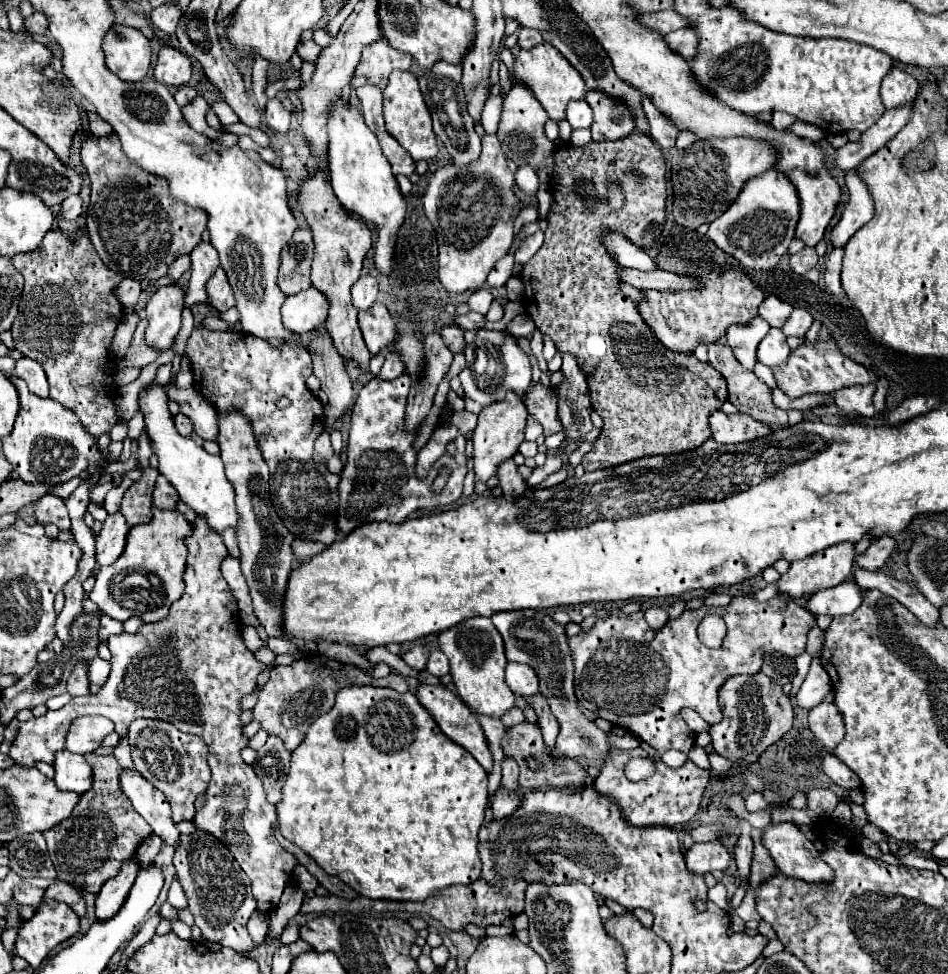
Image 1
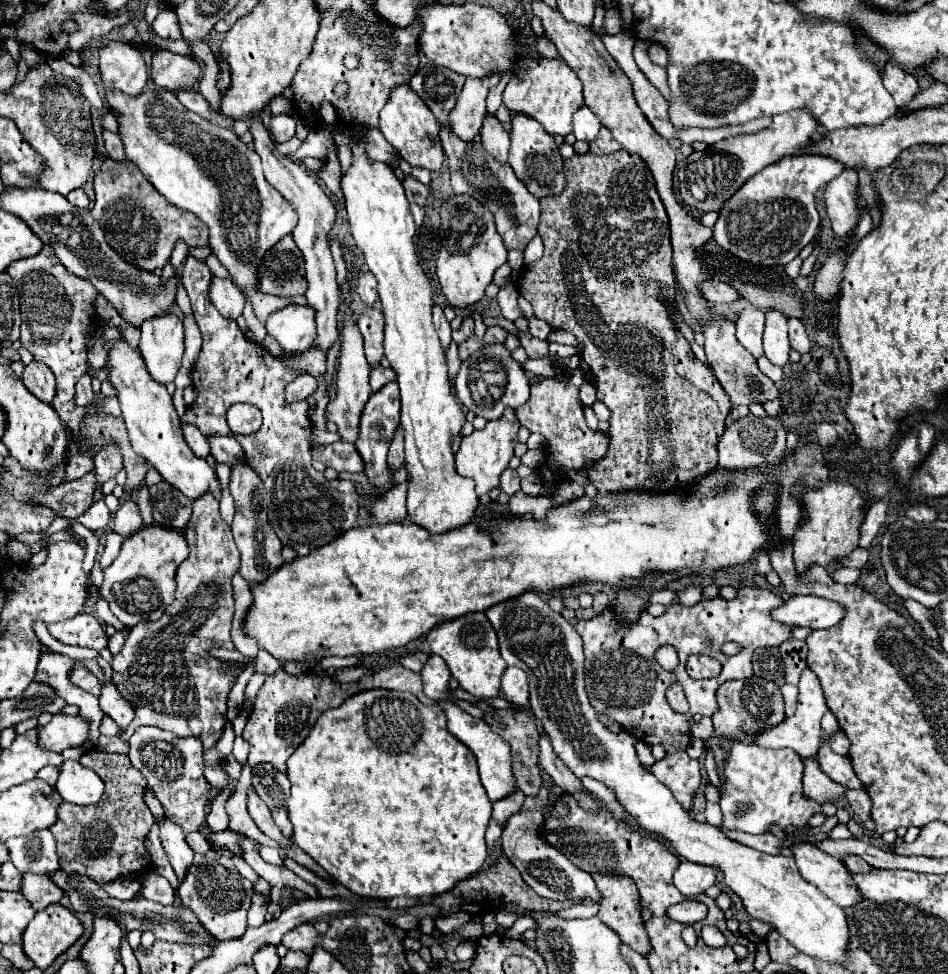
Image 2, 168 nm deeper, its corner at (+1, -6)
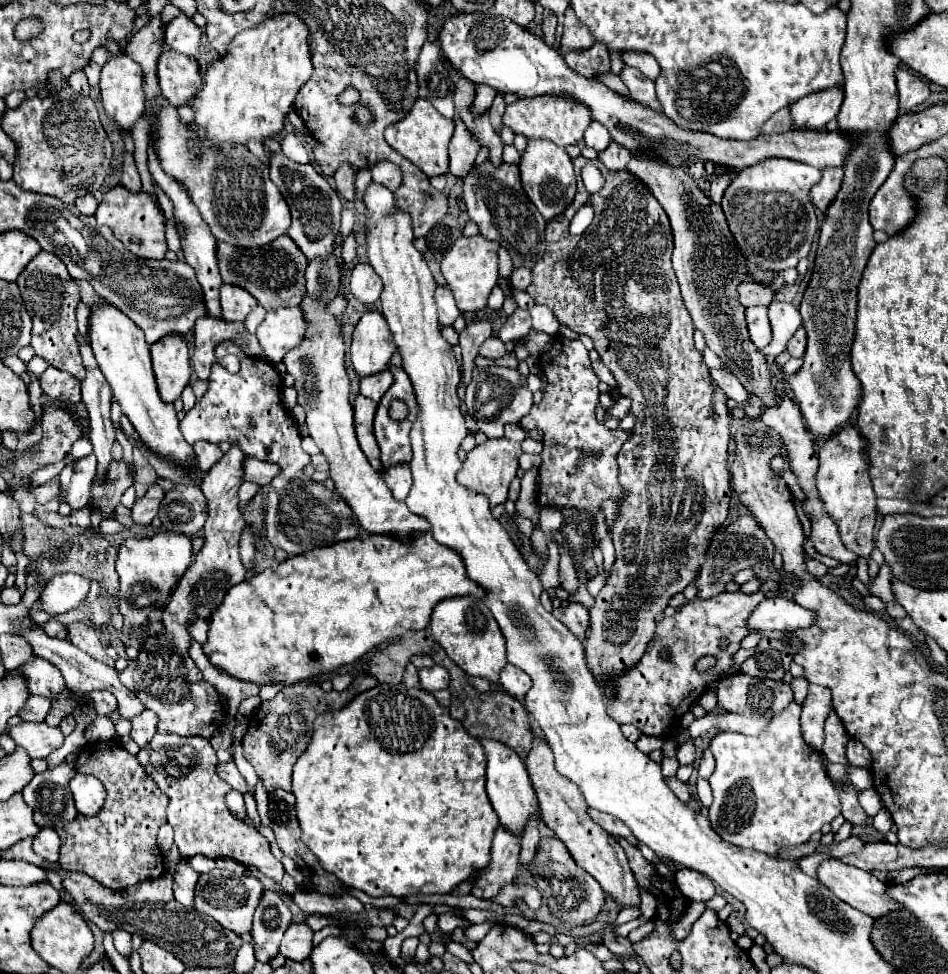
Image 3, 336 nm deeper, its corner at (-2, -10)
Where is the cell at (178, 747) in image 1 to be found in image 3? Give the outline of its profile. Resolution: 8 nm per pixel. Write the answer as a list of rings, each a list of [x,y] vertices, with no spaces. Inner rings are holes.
[[[156,733],[136,757],[146,773],[150,773],[158,787],[170,797],[168,823],[174,827],[176,847],[182,857],[192,857],[198,853],[210,859],[230,857],[244,865],[256,865],[274,881],[282,879],[284,867],[270,853],[266,837],[230,813],[224,799],[230,791],[230,785],[216,773],[218,759],[208,739]]]

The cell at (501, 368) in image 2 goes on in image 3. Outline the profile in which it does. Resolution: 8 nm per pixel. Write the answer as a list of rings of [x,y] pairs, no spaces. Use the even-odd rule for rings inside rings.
[[[486,367],[476,369],[472,375],[470,385],[466,387],[466,411],[474,417],[478,431],[482,431],[488,439],[500,439],[504,435],[506,423],[518,423],[522,417],[528,415],[532,407],[532,393],[526,387],[526,379],[508,367]]]

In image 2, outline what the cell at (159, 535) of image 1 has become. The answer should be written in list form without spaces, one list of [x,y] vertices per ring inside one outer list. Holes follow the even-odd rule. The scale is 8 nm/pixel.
[[[141,527],[139,531],[135,531],[129,539],[125,539],[125,543],[121,545],[121,553],[117,555],[117,559],[103,569],[103,583],[99,587],[99,595],[109,603],[111,613],[125,625],[125,627],[135,627],[143,621],[157,621],[163,613],[167,605],[171,605],[175,601],[175,571],[181,565],[181,561],[185,561],[189,549],[185,545],[185,537],[175,531],[175,529],[165,529],[165,527]]]

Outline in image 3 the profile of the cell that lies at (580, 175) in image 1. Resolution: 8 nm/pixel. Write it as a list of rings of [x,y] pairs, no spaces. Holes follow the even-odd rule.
[[[574,159],[574,171],[578,171],[578,193],[566,213],[546,225],[546,253],[534,265],[532,283],[526,291],[538,305],[550,307],[562,325],[592,337],[602,363],[618,381],[616,393],[632,399],[632,411],[638,419],[632,437],[622,445],[618,455],[620,485],[628,495],[618,505],[620,517],[612,527],[616,563],[606,587],[590,609],[590,633],[584,649],[590,673],[600,685],[604,697],[612,701],[616,699],[612,681],[640,663],[668,601],[696,579],[712,533],[728,517],[730,413],[724,391],[712,381],[702,353],[694,347],[694,325],[682,303],[680,287],[670,263],[672,231],[668,215],[660,209],[660,203],[652,193],[648,193],[646,185],[636,181],[628,171],[600,169],[606,177],[606,185],[598,193],[588,193],[580,177],[586,163],[600,165],[598,159]],[[584,203],[592,205],[594,221],[582,235],[574,237],[568,233],[568,225]]]

